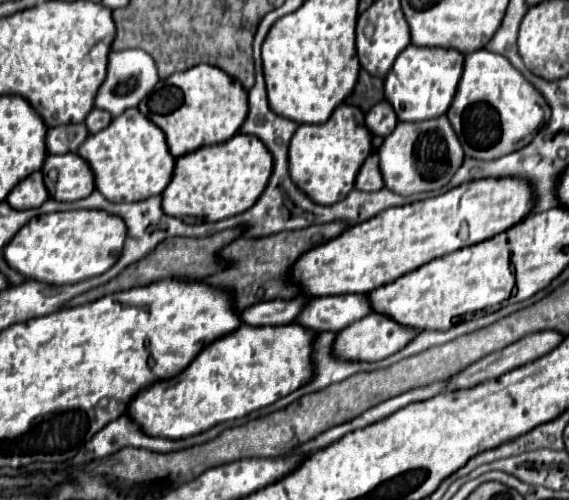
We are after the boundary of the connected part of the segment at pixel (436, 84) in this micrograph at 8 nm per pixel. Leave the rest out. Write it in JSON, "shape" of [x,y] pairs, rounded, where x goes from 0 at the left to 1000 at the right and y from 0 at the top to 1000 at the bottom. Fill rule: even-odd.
{"shape":[[[719,90],[694,122],[677,154],[677,194],[691,210],[705,242],[740,242],[782,230],[807,174],[817,110],[803,102],[775,102],[775,94]]]}

